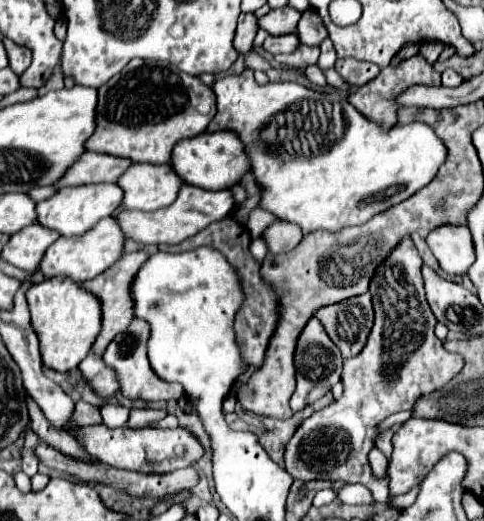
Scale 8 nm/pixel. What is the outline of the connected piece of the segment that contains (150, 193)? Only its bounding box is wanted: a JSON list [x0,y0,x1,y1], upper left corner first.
[118,164,184,210]

